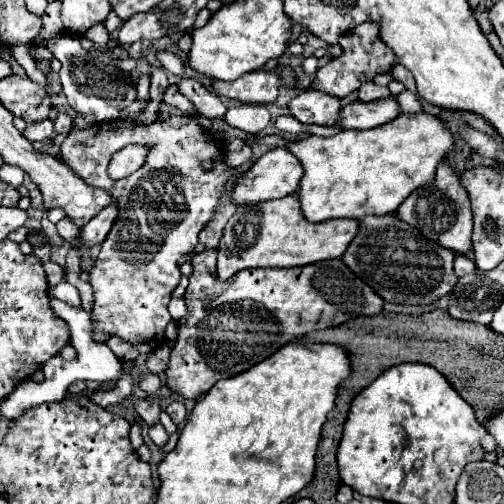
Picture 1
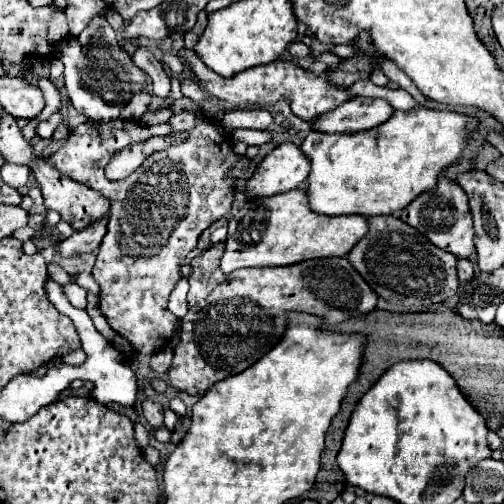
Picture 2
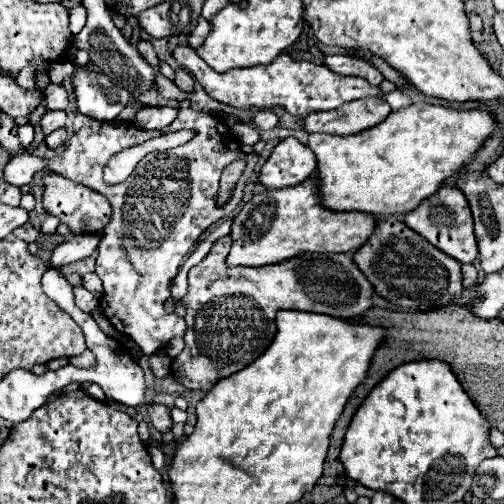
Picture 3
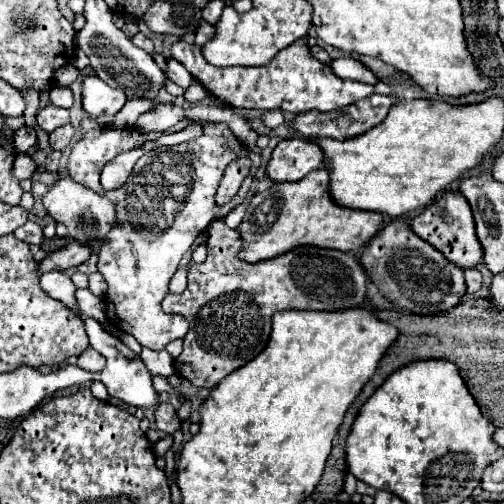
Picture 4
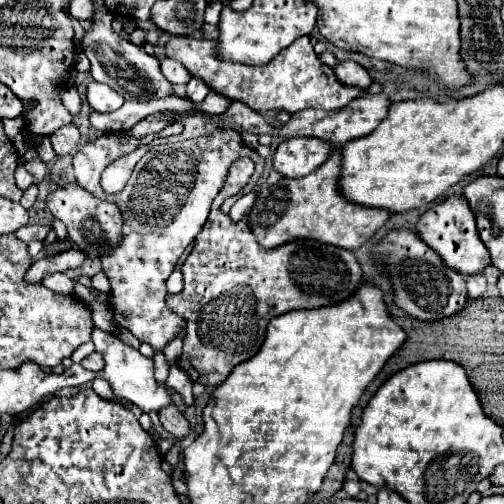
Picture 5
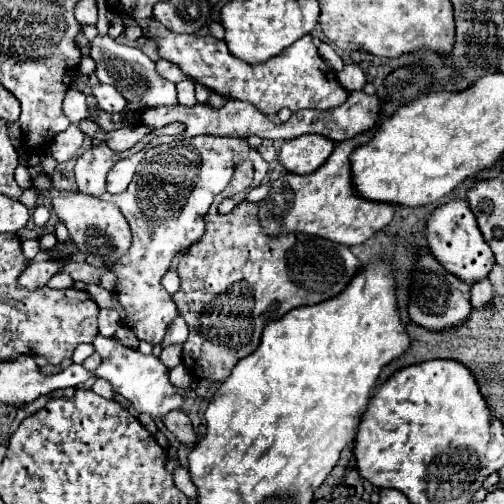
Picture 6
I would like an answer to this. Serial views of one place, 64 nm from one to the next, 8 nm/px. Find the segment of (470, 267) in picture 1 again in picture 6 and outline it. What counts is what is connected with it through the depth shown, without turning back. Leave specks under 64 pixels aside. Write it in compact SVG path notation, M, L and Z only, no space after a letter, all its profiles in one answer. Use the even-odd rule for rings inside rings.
M486 278L474 282L470 288L472 288L472 306L476 308L484 306L488 302L488 296L492 296L492 284Z

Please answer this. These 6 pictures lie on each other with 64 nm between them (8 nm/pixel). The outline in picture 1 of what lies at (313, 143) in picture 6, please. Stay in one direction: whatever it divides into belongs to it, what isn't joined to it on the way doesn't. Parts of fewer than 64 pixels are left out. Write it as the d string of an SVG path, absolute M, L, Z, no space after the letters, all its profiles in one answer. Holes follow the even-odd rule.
M272 148L264 156L260 156L252 164L252 168L236 180L230 198L234 198L234 202L242 204L242 206L244 204L258 204L258 202L274 200L274 198L284 198L284 196L296 194L296 188L300 184L300 176L302 176L302 168L300 168L296 156L290 156L290 152L284 148Z

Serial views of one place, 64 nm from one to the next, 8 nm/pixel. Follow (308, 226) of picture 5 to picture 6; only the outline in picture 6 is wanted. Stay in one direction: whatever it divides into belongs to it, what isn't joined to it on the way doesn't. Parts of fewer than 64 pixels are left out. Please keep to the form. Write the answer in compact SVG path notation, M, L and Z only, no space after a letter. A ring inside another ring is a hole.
M376 128L348 142L336 144L330 158L312 174L306 174L306 176L284 174L280 180L272 182L270 194L264 200L260 200L260 206L258 206L258 220L260 220L264 234L280 236L288 232L302 232L308 236L326 238L330 242L354 246L354 244L366 242L374 232L388 226L394 216L394 206L366 202L358 198L352 188L352 178L350 178L350 164L348 164L350 152L358 144L370 140L374 132Z

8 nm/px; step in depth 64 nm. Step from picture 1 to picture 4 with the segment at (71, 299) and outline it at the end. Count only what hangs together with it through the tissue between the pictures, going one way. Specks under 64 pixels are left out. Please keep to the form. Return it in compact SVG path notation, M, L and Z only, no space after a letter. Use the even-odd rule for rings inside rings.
M88 288L76 290L76 300L78 300L78 306L80 306L80 310L84 314L94 316L96 320L100 320L100 318L106 316L106 312L104 312L104 300L96 298Z

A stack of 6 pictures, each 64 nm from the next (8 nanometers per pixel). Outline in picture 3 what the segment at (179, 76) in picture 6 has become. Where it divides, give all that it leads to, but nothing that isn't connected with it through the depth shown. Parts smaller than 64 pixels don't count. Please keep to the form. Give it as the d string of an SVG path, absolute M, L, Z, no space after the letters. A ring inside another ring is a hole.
M178 70L176 72L176 86L182 92L194 92L196 90L196 80L186 70Z

